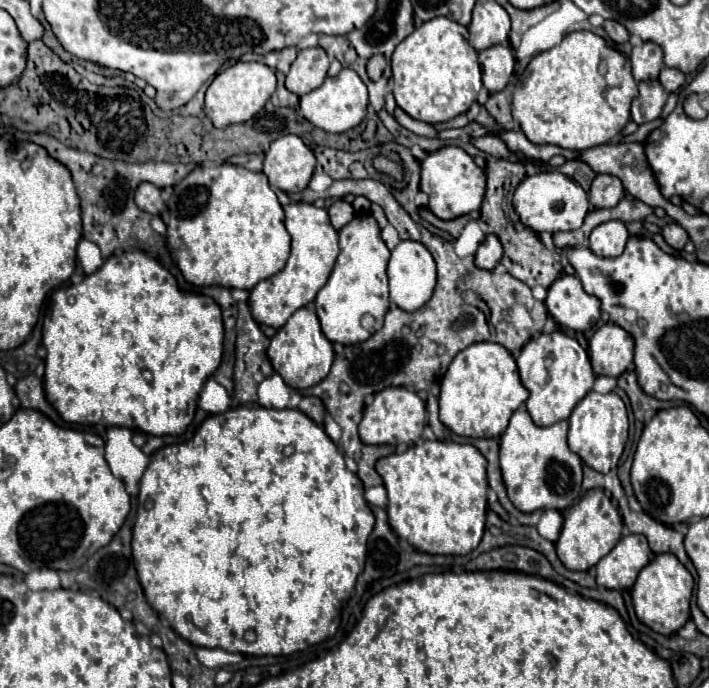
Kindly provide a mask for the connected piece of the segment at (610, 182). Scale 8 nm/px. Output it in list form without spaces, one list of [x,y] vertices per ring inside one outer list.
[[[598,174],[590,186],[588,196],[596,208],[614,208],[624,196],[624,186],[616,176]]]

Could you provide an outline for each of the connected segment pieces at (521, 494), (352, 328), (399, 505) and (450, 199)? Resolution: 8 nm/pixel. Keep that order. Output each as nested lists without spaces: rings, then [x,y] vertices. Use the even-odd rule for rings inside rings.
[[[520,406],[512,414],[510,424],[508,424],[508,428],[500,440],[500,468],[502,468],[502,478],[506,484],[508,496],[518,510],[522,510],[522,512],[566,510],[568,506],[572,506],[572,502],[576,502],[580,498],[580,494],[582,494],[582,462],[568,448],[566,434],[568,434],[568,422],[566,420],[542,428],[542,426],[536,426],[532,422],[532,418],[524,406]]]
[[[356,214],[340,232],[340,256],[328,278],[328,282],[316,294],[314,306],[322,330],[330,342],[340,344],[360,344],[368,340],[384,324],[384,314],[388,312],[388,276],[386,266],[390,260],[390,250],[386,248],[378,222],[372,214]],[[366,316],[372,316],[372,324],[362,324]]]
[[[418,440],[404,452],[376,462],[388,490],[388,522],[392,530],[426,554],[464,556],[482,540],[486,524],[486,458],[470,444]]]
[[[446,146],[428,154],[428,158],[422,162],[420,190],[428,194],[430,198],[428,206],[438,218],[452,220],[456,216],[470,214],[472,210],[480,208],[486,190],[486,174],[462,148]]]

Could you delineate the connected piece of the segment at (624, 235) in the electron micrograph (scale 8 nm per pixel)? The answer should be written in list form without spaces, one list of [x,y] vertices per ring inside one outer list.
[[[608,220],[600,226],[596,226],[590,234],[590,250],[596,256],[614,258],[624,252],[624,246],[628,242],[628,228],[620,220]]]

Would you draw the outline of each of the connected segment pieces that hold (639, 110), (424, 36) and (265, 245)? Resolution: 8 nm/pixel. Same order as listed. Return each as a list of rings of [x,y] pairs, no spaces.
[[[644,80],[638,84],[638,98],[632,102],[632,120],[636,124],[644,124],[644,122],[652,122],[660,116],[662,106],[666,104],[668,92],[660,86],[658,80]]]
[[[438,16],[418,26],[392,56],[392,80],[396,104],[414,120],[448,122],[476,102],[482,88],[482,70],[476,50],[468,44],[468,30],[448,16]]]
[[[222,164],[208,168],[194,168],[182,182],[174,186],[168,200],[168,248],[178,258],[178,268],[184,278],[196,286],[230,286],[252,290],[256,282],[280,272],[290,254],[290,236],[284,228],[284,212],[262,172],[252,172],[244,166]]]

